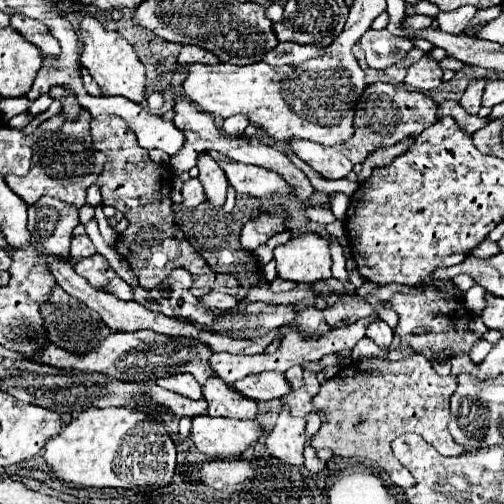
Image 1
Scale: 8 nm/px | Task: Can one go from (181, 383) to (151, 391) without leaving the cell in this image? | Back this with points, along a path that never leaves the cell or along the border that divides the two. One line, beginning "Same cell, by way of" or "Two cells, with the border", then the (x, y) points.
Two cells, with the border (155, 383), (163, 389), (180, 394), (180, 396), (187, 396), (192, 400), (201, 400), (203, 397)

